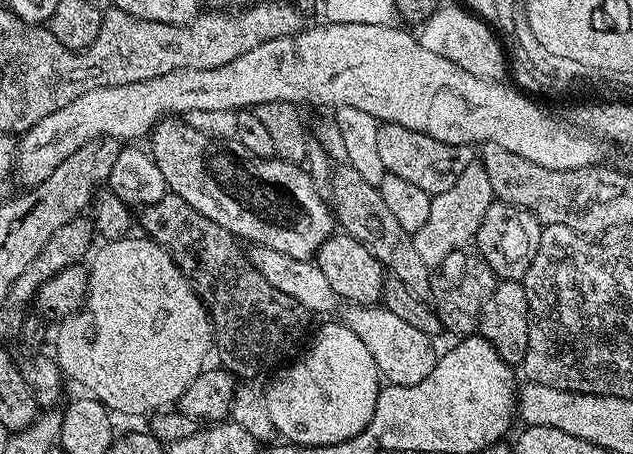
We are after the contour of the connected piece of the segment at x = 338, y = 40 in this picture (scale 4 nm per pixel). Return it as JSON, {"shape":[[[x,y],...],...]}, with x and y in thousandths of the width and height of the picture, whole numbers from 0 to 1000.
{"shape":[[[506,51],[496,62],[483,59],[468,79],[442,79],[428,93],[415,93],[403,101],[403,110],[390,110],[390,119],[378,119],[378,128],[371,128],[371,137],[359,137],[359,145],[340,145],[333,154],[291,150],[226,181],[169,189],[125,207],[118,225],[100,233],[100,242],[87,242],[87,251],[74,251],[68,269],[44,282],[25,311],[25,394],[33,394],[39,410],[68,401],[74,383],[81,383],[100,348],[118,339],[131,313],[161,304],[210,313],[215,300],[237,293],[250,264],[269,251],[297,251],[308,242],[393,242],[415,225],[561,236],[580,244],[597,269],[643,278],[643,286],[671,291],[694,313],[758,322],[774,308],[820,339],[820,348],[833,348],[833,357],[845,357],[845,366],[864,366],[864,374],[934,370],[954,355],[949,350],[956,344],[957,319],[942,300],[932,300],[894,267],[893,275],[889,267],[878,264],[845,222],[834,220],[842,216],[809,183],[804,187],[791,176],[765,176],[750,163],[738,163],[731,145],[719,145],[719,137],[706,137],[706,128],[681,119],[681,110],[675,110],[654,73],[651,79],[621,53]]]}

